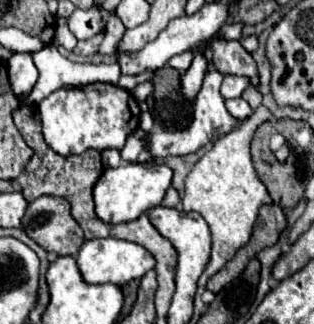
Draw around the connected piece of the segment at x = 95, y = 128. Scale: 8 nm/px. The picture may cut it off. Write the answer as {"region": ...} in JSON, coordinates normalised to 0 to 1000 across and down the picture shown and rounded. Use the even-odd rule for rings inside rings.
{"region":[[[354,256],[271,262],[271,306],[137,306],[118,324],[150,448],[188,478],[258,478],[277,460],[392,460],[404,417],[443,386],[443,336],[424,293]]]}

